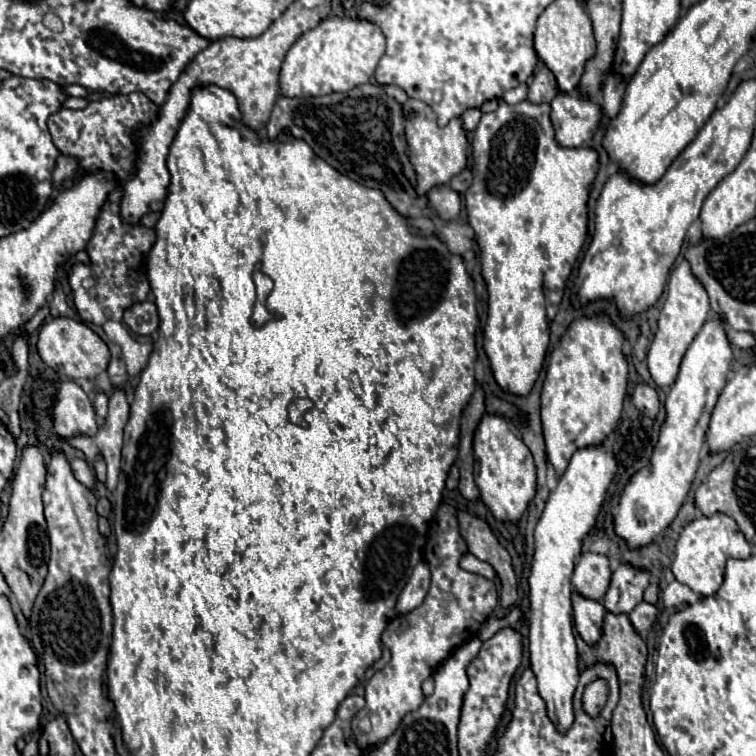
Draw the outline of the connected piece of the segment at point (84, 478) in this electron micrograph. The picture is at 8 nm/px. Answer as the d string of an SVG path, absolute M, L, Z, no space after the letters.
M75 457L75 459L71 461L71 469L73 469L73 475L75 475L83 485L87 485L89 489L95 487L95 475L93 475L93 471L91 471L91 467L89 467L89 463L87 463L85 459Z

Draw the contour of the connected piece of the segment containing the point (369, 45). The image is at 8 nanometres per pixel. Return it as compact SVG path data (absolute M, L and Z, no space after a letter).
M329 17L317 27L301 33L287 51L281 67L281 95L315 97L333 91L349 91L361 83L369 83L375 67L385 53L385 37L373 21L359 17Z

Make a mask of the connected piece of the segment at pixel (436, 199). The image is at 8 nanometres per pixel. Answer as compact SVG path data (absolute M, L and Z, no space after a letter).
M439 185L427 193L431 207L439 213L441 219L449 221L459 215L461 209L461 197L457 191L453 191L449 185Z

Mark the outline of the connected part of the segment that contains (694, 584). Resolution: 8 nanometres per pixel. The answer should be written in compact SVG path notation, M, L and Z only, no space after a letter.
M715 513L713 517L695 519L683 527L677 539L677 545L675 545L671 571L679 583L691 587L695 593L703 597L709 597L709 595L715 595L723 583L723 571L725 571L727 557L747 559L749 555L751 555L751 545L739 531L737 523L725 513Z

